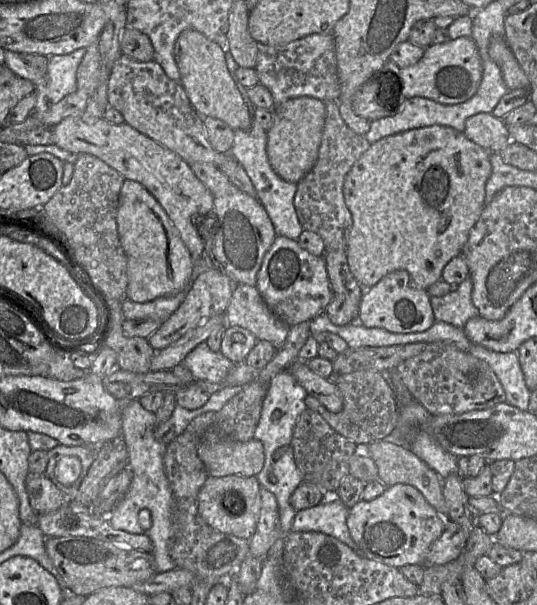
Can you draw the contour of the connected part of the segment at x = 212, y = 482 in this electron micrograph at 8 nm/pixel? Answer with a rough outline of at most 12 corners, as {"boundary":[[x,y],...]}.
{"boundary":[[209,476],[198,512],[249,540],[261,508],[256,476]]}

